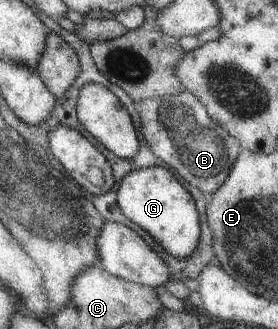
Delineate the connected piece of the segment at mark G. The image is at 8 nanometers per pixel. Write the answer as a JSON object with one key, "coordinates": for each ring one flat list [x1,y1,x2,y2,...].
{"coordinates":[[137,166,119,181,116,204,127,220,147,232,155,244,161,245,160,252,165,251,169,256,183,258,187,254,191,256,197,248,200,226,194,197,174,172,163,167]]}

